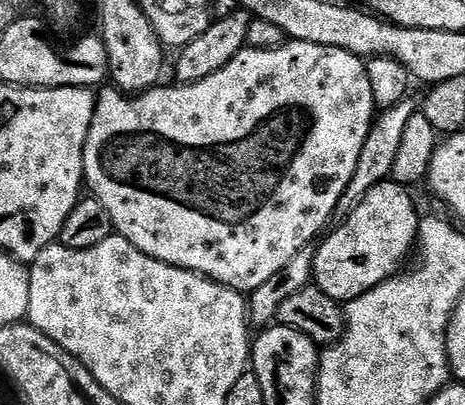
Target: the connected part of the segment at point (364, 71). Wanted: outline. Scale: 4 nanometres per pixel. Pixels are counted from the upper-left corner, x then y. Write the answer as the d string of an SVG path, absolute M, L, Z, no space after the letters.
M289 40L277 49L246 47L234 55L234 59L230 59L222 71L214 71L214 75L198 79L198 83L171 84L161 83L155 89L135 95L121 93L115 87L99 90L90 135L84 148L84 180L91 196L98 198L102 207L110 211L113 230L134 243L138 251L167 265L189 269L234 291L250 295L262 287L262 283L274 279L274 275L278 275L278 271L282 271L282 267L286 267L286 263L290 263L298 251L309 248L329 228L328 220L336 217L338 199L342 199L342 191L346 191L350 179L354 179L354 167L358 167L358 155L362 155L362 143L366 143L366 135L370 135L372 122L378 116L374 91L370 91L367 64L361 58L350 55L350 51L338 51L338 47L318 47L318 43Z

